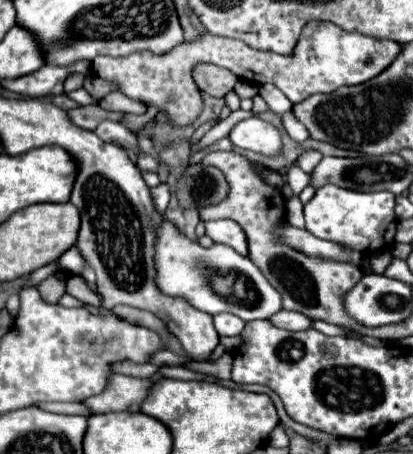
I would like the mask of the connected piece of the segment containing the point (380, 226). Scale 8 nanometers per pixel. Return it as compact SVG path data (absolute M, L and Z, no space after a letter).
M324 185L316 191L310 203L304 205L306 229L326 241L336 241L348 249L360 253L376 253L388 249L396 235L396 215L394 215L394 195L390 191L360 193L348 191L336 185Z

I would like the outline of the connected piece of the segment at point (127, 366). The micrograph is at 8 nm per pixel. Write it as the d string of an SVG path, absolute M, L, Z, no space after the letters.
M116 363L114 365L116 373L124 373L124 375L132 375L132 377L152 377L154 373L158 373L158 367L148 363L148 365L134 365L134 363Z

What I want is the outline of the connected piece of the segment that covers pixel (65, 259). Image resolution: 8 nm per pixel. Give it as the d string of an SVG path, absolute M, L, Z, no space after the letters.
M72 247L72 249L68 249L68 251L58 259L58 263L60 263L64 269L68 269L70 273L80 273L80 269L82 269L82 265L84 265L84 259L80 257L80 251L78 251L76 247Z

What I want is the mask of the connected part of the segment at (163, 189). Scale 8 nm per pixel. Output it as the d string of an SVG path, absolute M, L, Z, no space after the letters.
M162 183L162 185L154 187L154 189L152 189L152 199L154 199L154 203L156 203L156 211L164 213L166 207L168 207L168 203L170 203L170 189L168 189L168 185Z

